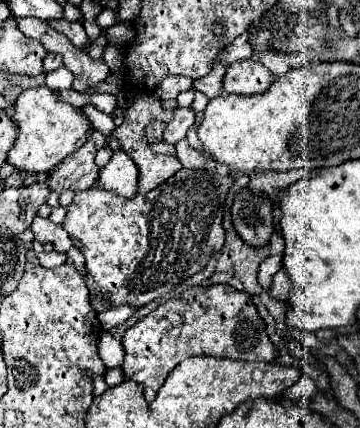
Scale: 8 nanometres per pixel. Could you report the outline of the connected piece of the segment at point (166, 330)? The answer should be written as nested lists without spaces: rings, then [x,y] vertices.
[[[232,285],[188,287],[180,297],[162,303],[136,325],[128,327],[122,339],[126,357],[122,371],[144,387],[146,401],[154,401],[168,373],[192,355],[230,357],[244,361],[274,361],[276,347],[266,335],[266,323],[258,315],[252,295]]]

